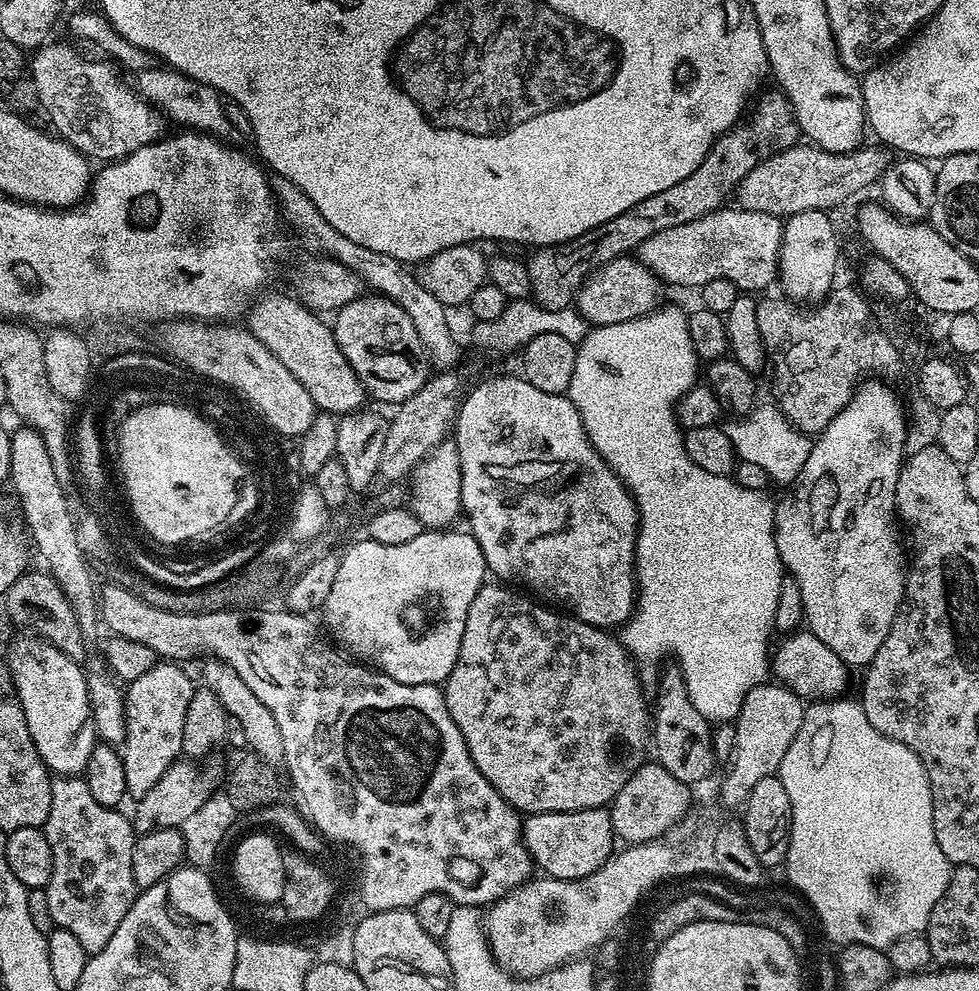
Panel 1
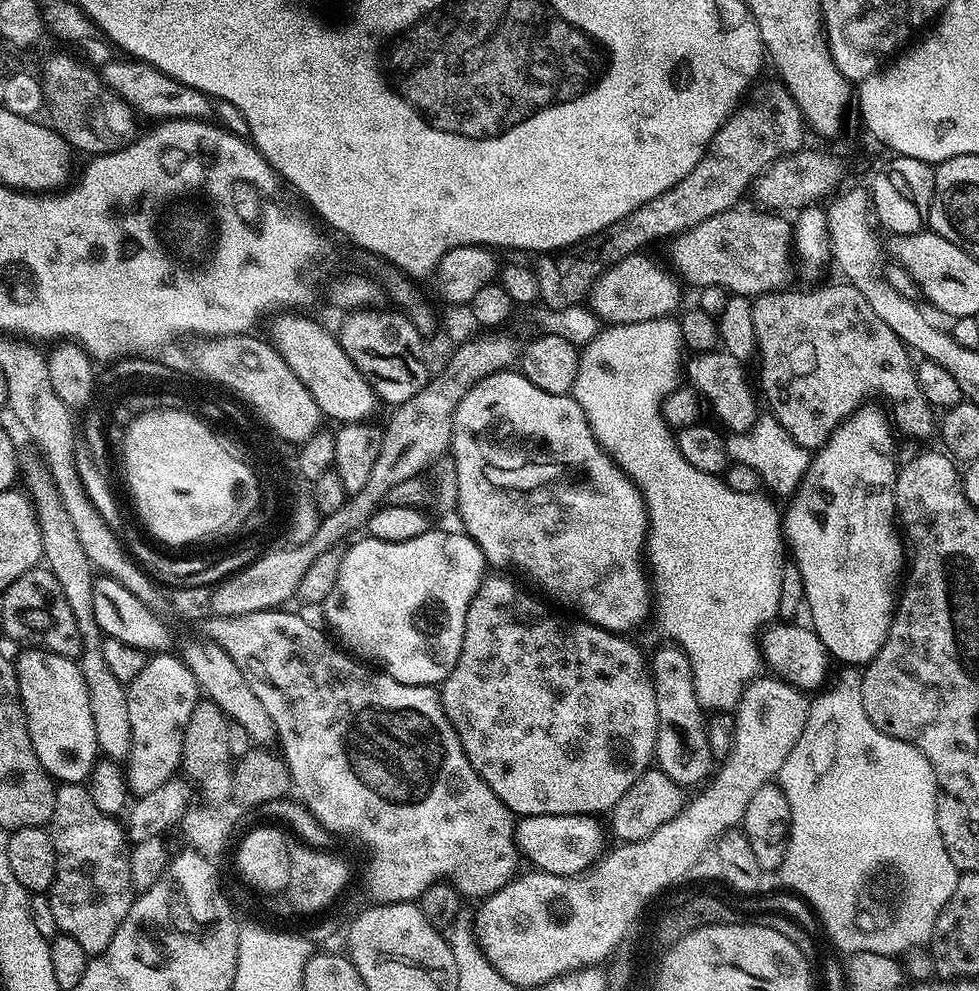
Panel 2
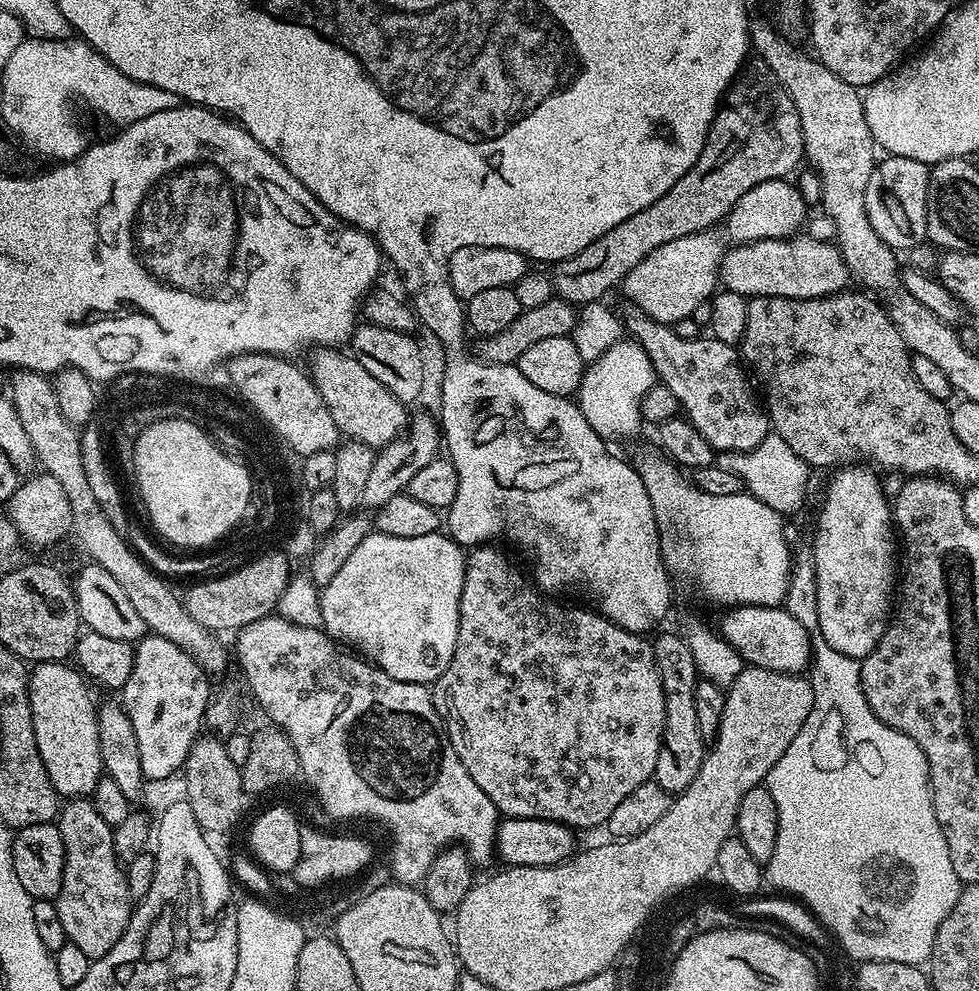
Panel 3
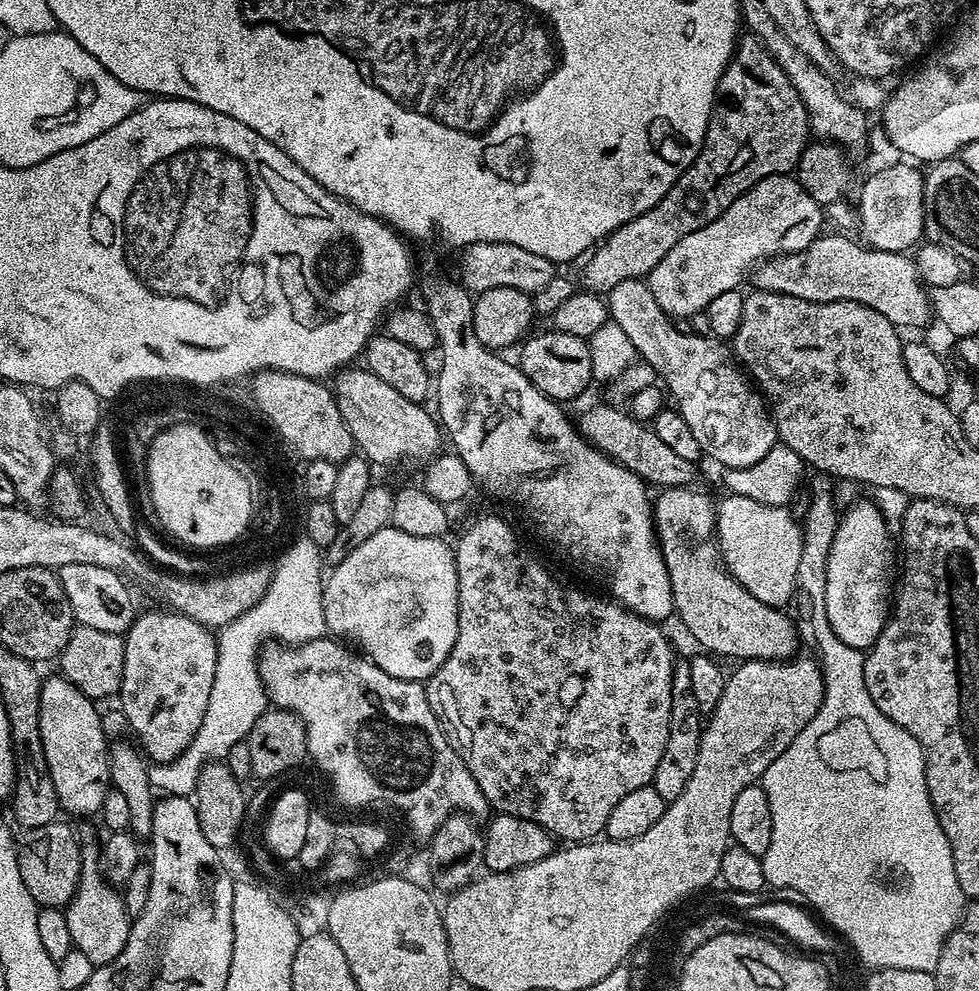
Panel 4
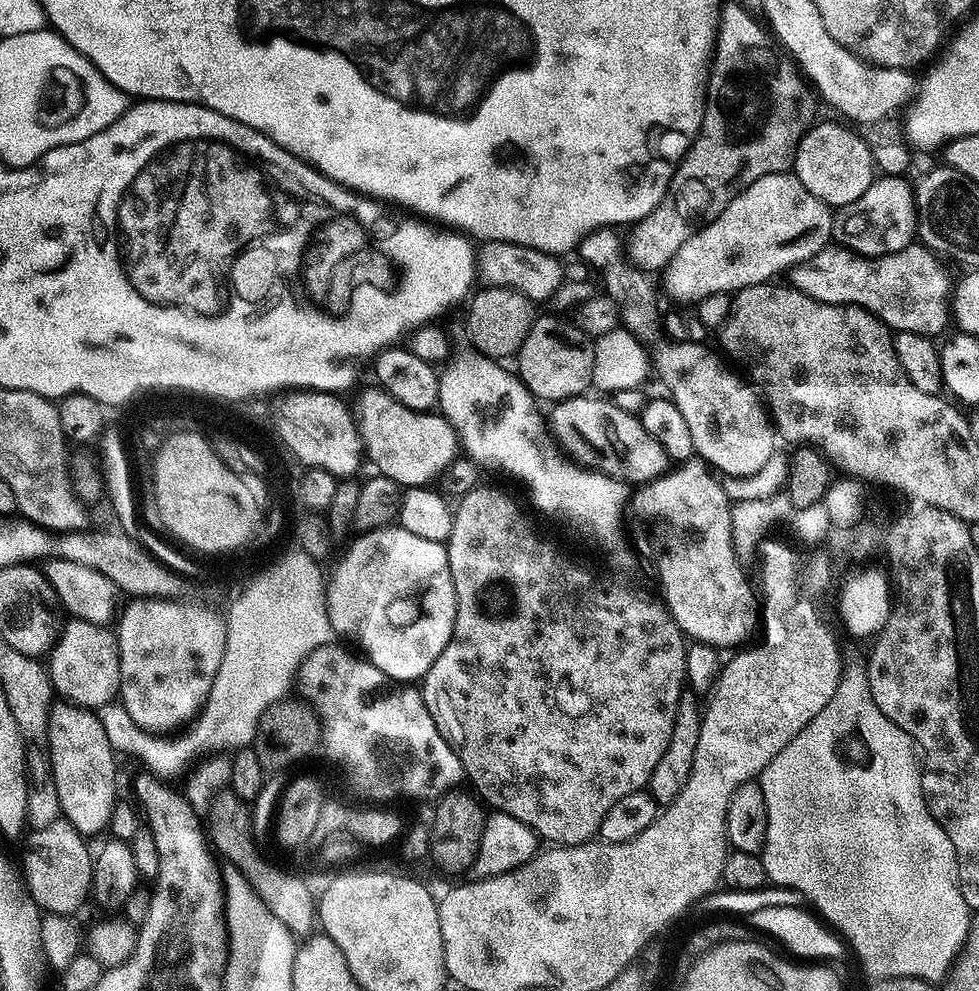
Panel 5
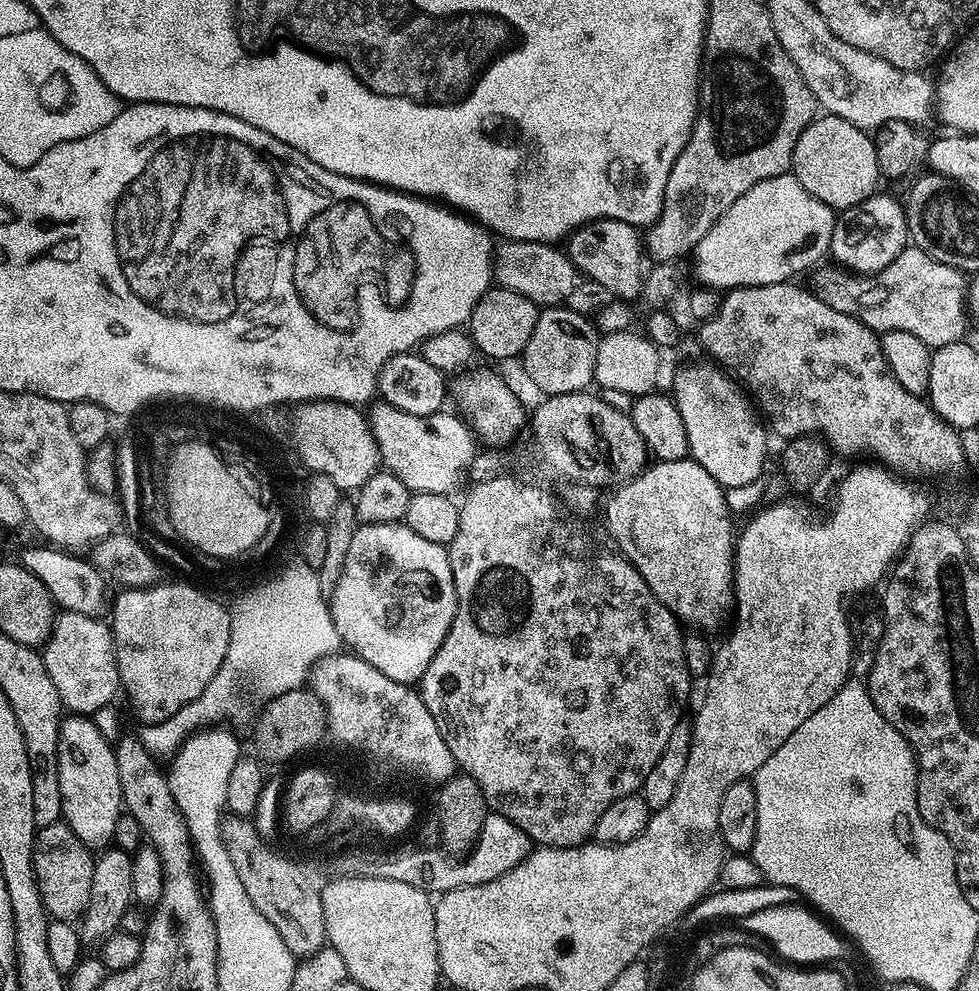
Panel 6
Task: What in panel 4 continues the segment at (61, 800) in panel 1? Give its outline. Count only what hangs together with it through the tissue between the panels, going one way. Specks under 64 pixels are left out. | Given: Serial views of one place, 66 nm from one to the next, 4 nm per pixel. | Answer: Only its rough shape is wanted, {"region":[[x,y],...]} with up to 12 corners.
{"region":[[81,843],[80,881],[64,909],[73,949],[114,962],[130,917],[104,876],[102,852]]}

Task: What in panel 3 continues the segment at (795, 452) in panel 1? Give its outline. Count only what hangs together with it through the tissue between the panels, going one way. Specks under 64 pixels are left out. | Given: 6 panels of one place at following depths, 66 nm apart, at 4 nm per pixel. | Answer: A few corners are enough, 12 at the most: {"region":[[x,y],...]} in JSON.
{"region":[[770,434],[718,464],[770,510],[796,512],[810,496],[807,462]]}

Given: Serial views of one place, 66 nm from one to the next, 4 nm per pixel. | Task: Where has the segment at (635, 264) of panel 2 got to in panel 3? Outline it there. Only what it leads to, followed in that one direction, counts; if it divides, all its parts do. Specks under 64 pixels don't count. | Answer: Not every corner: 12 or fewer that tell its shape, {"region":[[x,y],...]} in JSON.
{"region":[[695,232],[642,258],[624,296],[675,326],[717,291],[726,244]]}

